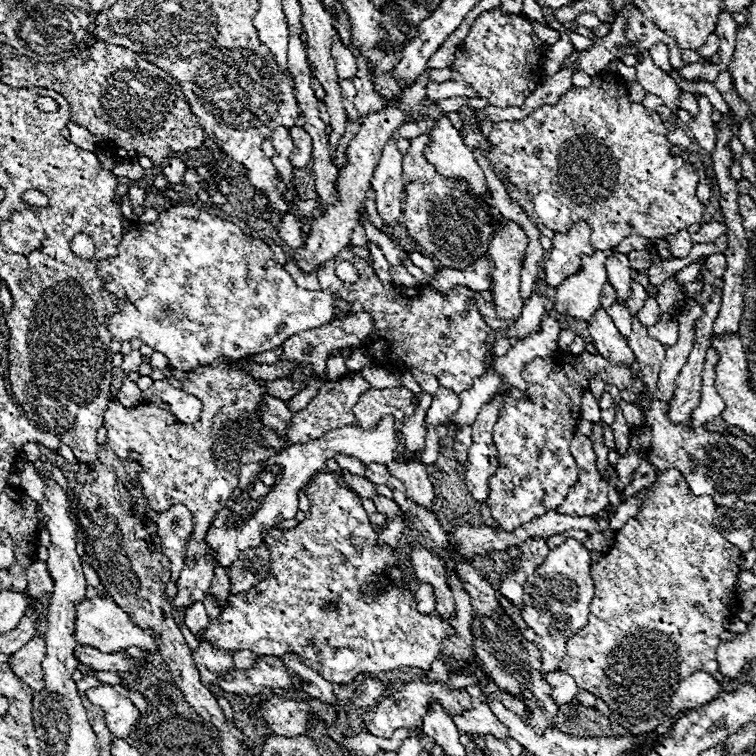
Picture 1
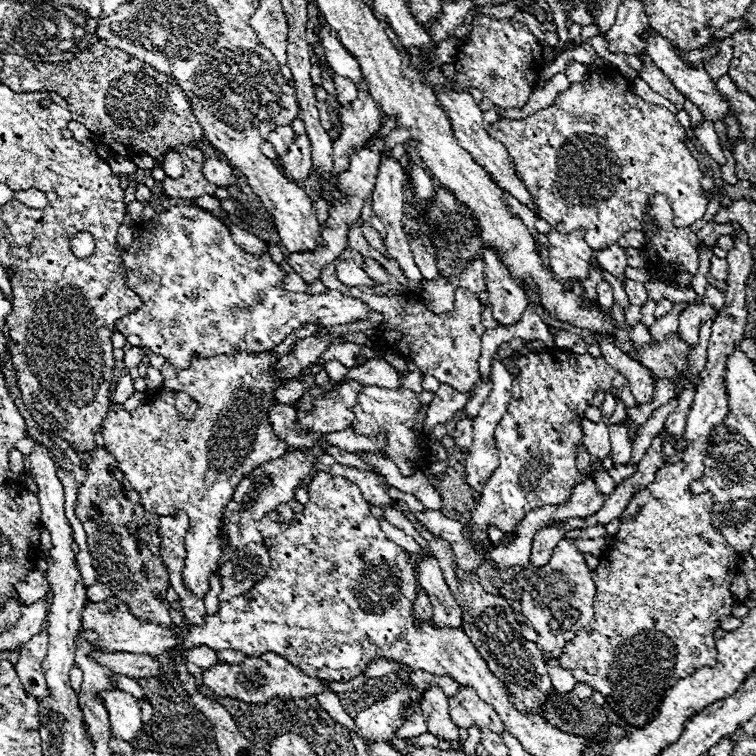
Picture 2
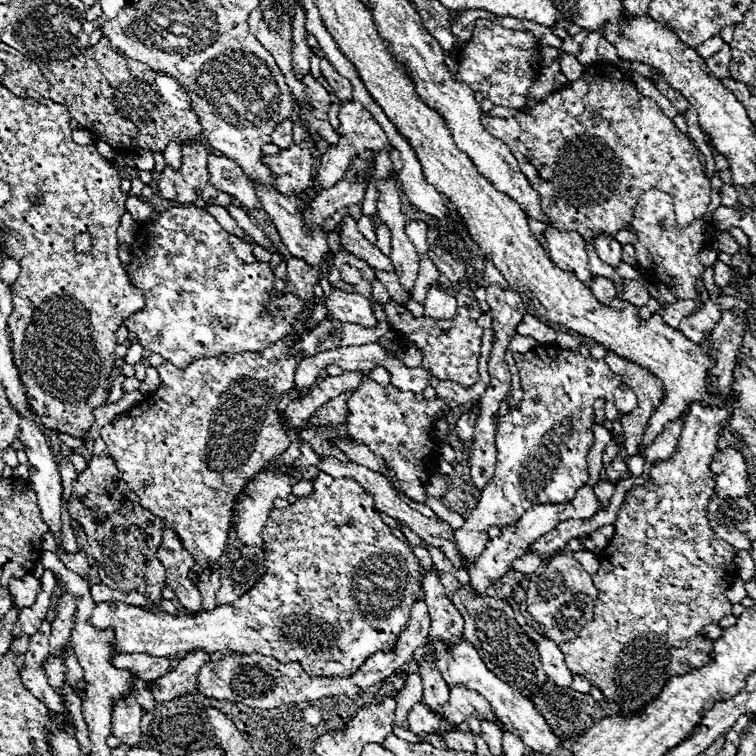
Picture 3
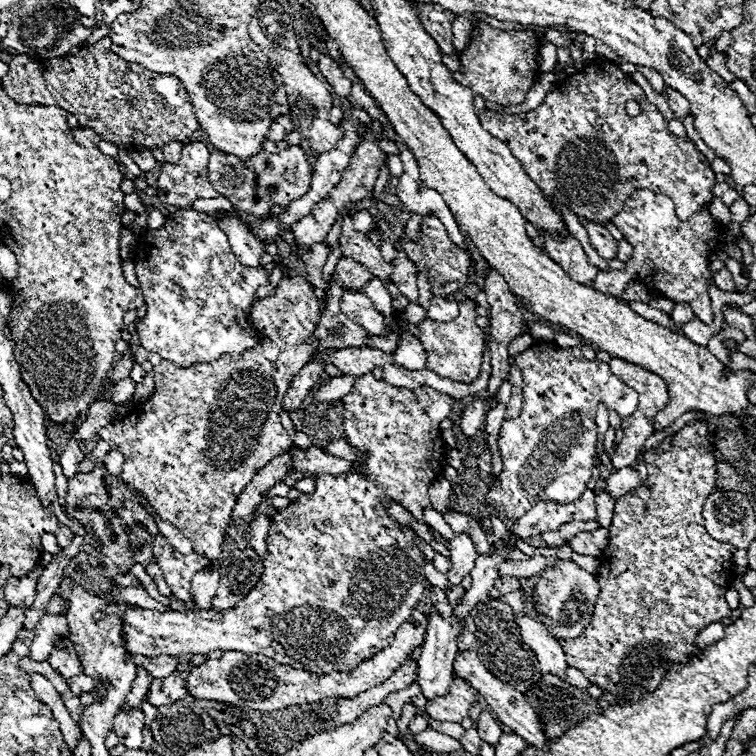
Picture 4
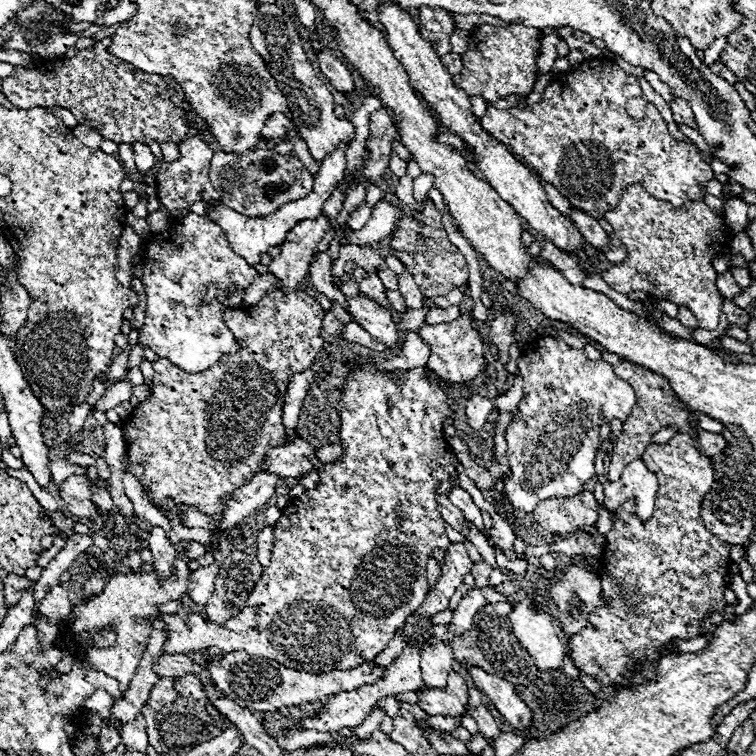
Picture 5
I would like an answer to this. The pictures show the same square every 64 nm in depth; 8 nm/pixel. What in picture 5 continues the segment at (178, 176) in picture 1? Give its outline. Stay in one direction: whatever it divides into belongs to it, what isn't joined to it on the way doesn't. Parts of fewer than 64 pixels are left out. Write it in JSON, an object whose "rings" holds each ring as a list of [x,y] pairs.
{"rings":[[[160,142],[160,148],[162,148],[164,162],[174,162],[174,160],[178,160],[178,146],[176,146],[174,142]]]}

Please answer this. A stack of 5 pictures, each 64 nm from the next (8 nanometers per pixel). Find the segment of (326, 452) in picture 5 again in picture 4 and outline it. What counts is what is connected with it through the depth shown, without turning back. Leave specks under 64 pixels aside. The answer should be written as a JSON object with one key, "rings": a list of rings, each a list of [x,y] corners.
{"rings":[[[338,440],[338,442],[332,442],[326,446],[326,452],[332,454],[334,458],[344,458],[348,462],[356,460],[356,450],[350,448],[350,444],[346,440]]]}

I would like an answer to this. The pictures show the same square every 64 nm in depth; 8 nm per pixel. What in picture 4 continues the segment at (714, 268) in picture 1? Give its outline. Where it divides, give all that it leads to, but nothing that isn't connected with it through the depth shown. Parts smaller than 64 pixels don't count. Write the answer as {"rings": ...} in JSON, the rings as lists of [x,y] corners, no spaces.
{"rings":[[[726,268],[714,274],[714,284],[716,284],[720,290],[724,290],[724,292],[734,292],[734,290],[736,290],[736,284],[734,284],[734,280],[732,280],[732,274],[730,274]]]}

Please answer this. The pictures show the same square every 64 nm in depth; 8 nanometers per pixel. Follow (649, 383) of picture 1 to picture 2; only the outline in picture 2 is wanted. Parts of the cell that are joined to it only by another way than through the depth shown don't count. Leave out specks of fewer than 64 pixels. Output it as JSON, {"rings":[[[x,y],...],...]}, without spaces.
{"rings":[[[638,322],[638,324],[632,326],[632,340],[634,340],[634,344],[638,344],[638,346],[648,344],[648,342],[652,340],[650,334],[648,334],[648,330],[646,330],[646,326],[644,326],[642,322]]]}

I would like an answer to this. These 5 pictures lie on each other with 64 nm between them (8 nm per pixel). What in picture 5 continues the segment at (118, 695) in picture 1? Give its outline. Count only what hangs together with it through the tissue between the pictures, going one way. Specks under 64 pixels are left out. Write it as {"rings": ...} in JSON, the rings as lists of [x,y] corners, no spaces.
{"rings":[[[138,714],[134,722],[122,726],[120,728],[120,738],[122,738],[122,744],[126,744],[128,750],[146,752],[148,750],[148,734],[146,734],[146,720],[144,720],[144,716]]]}

